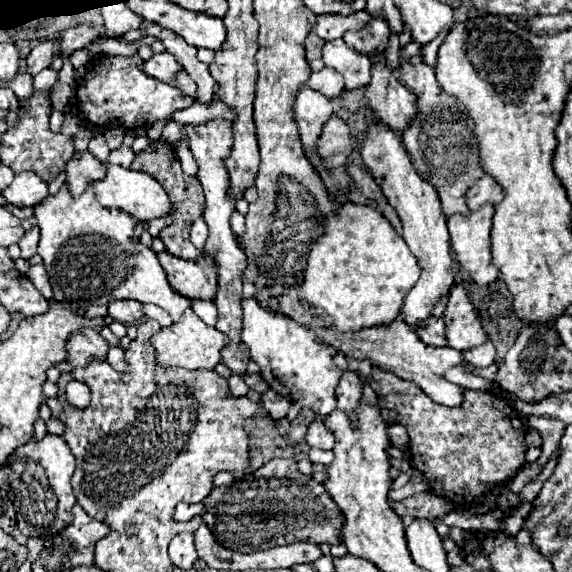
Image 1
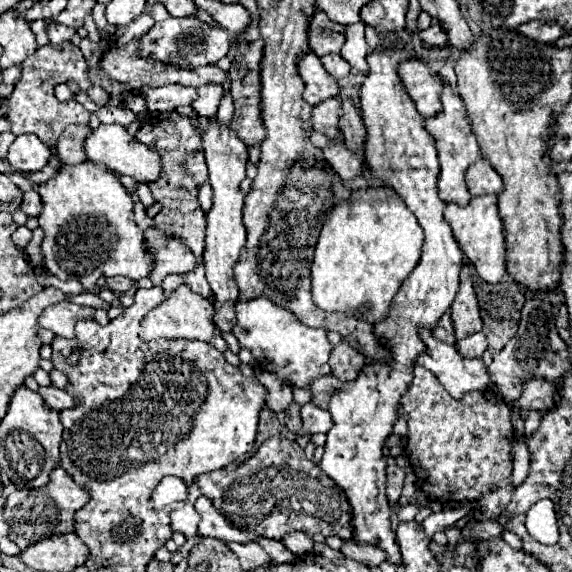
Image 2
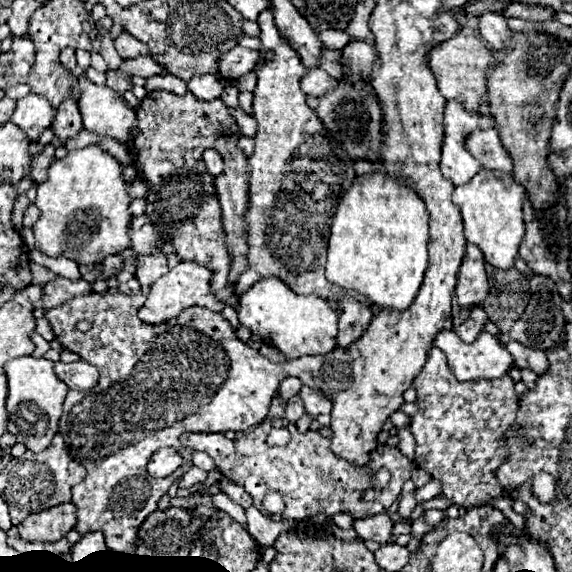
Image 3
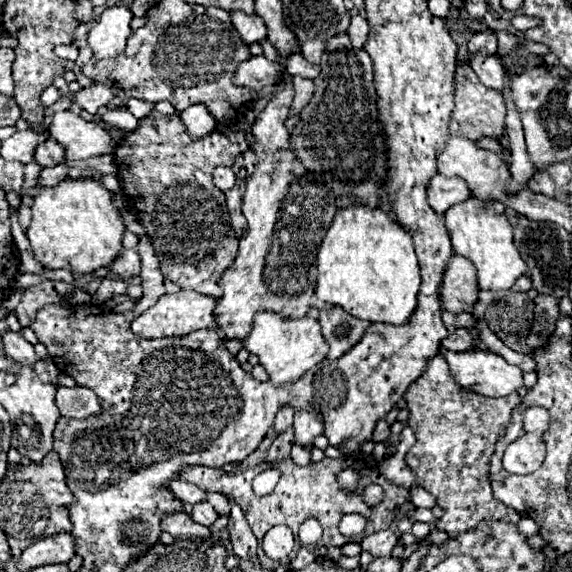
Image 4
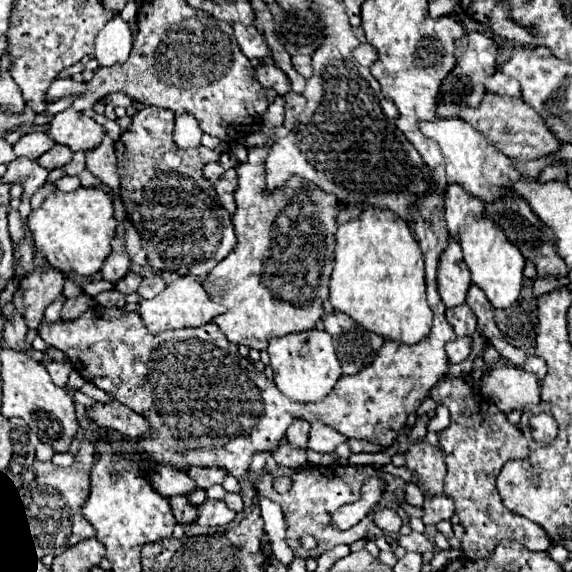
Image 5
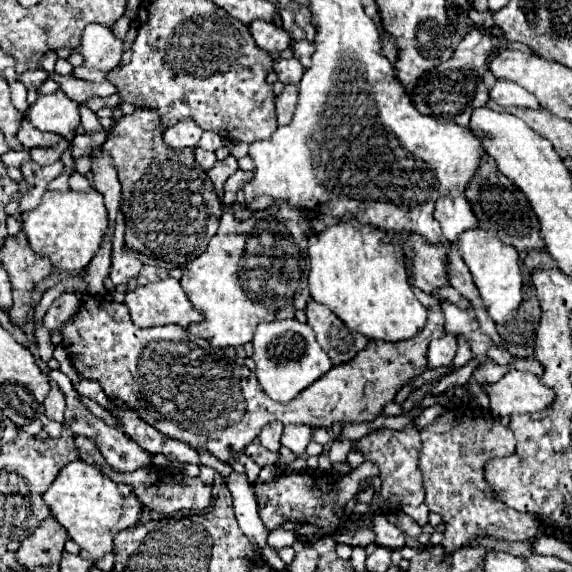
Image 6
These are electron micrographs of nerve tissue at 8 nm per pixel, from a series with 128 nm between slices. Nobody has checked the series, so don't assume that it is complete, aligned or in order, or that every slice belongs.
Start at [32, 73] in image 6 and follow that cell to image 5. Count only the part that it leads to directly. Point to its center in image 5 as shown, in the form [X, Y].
[60, 88]

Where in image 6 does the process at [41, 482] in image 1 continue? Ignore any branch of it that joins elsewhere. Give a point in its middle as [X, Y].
[16, 384]

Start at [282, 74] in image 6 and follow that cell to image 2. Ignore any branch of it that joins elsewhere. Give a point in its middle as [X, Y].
[122, 64]

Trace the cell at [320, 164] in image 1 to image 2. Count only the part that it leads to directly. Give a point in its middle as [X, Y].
[321, 86]

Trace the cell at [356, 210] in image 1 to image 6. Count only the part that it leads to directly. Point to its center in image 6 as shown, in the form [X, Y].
[358, 271]

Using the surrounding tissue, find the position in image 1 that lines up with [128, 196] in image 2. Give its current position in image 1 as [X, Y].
[123, 221]

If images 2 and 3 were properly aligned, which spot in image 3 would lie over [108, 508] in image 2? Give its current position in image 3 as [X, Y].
[111, 478]

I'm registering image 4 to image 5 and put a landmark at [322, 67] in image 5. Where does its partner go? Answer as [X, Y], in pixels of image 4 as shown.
[324, 48]

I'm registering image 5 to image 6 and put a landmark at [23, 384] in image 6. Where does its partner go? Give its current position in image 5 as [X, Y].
[40, 398]

